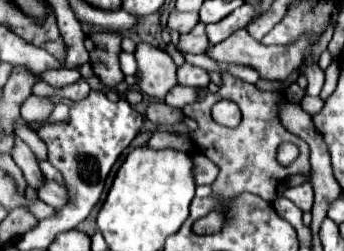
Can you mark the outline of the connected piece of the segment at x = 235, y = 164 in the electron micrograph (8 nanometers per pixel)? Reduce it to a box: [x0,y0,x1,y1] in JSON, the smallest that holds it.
[159,75,309,201]

